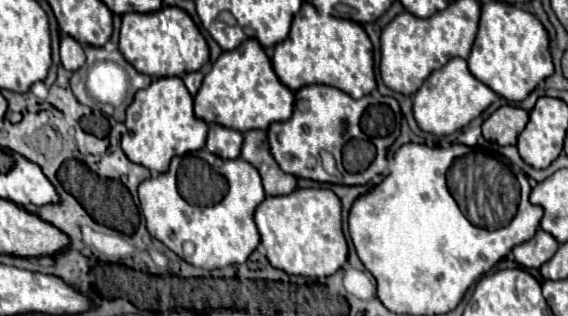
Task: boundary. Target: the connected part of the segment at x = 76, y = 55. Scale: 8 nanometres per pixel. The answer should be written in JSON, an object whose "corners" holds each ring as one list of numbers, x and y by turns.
{"corners":[[62,33,62,39,60,39,60,57,62,57,64,69,68,69,68,71,80,69,86,61,80,43,76,39,72,39,70,35,66,35,66,33]]}

